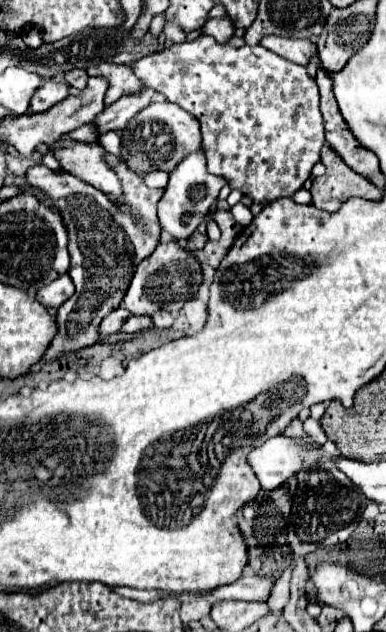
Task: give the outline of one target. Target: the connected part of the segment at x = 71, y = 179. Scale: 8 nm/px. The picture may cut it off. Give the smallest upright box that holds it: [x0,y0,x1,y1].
[25,154,163,358]

